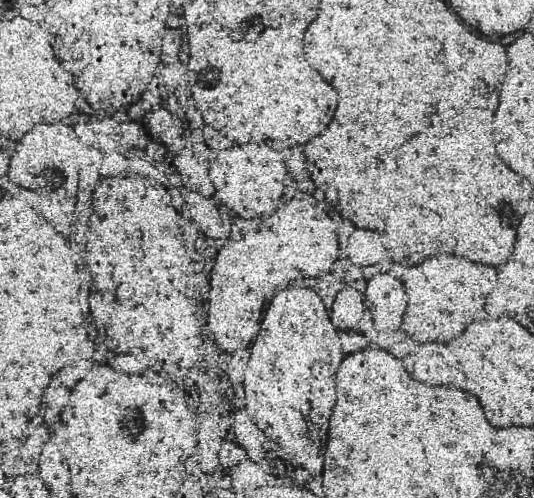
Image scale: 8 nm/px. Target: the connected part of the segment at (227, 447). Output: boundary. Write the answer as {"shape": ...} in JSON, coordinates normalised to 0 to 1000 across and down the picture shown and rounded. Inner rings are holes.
{"shape":[[[419,886],[416,890],[416,898],[412,898],[412,934],[419,942],[438,946],[442,934],[453,930],[457,922],[461,922],[461,910],[446,890],[438,890],[438,886]]]}

